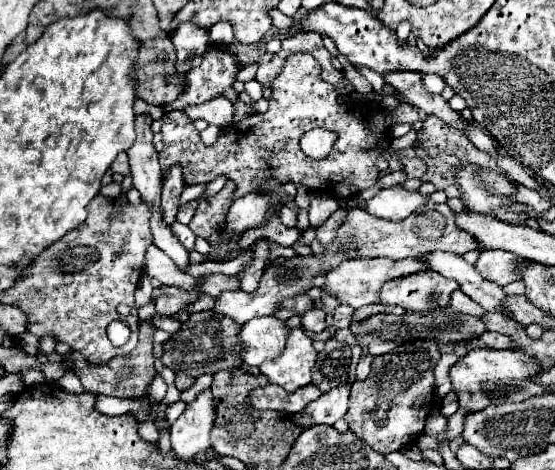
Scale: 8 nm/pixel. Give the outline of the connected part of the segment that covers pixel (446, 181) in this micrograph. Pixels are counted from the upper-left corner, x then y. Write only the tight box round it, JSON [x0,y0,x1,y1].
[415,116,501,190]

